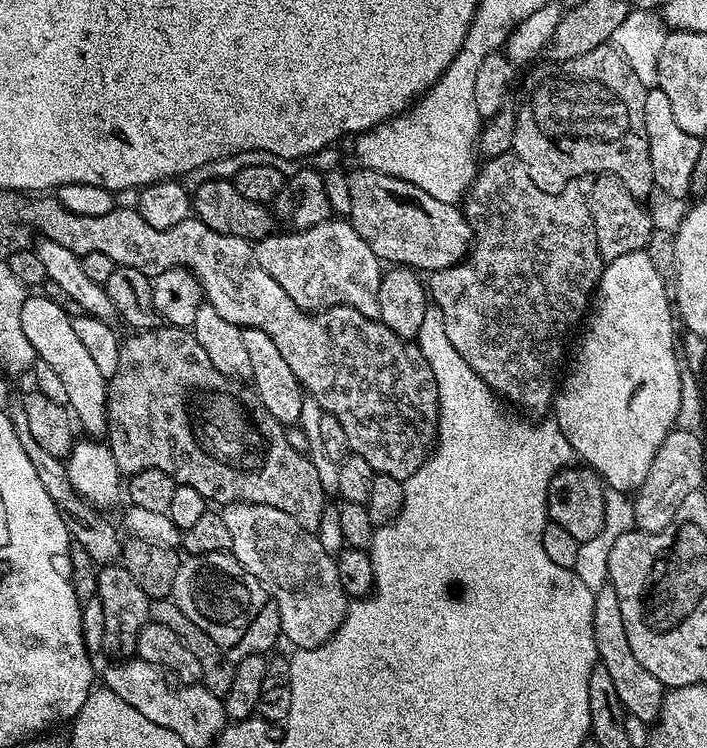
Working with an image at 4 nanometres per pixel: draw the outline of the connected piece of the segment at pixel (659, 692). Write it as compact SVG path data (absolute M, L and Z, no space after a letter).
M606 583L595 591L594 598L594 642L599 667L610 674L614 681L614 690L618 690L618 698L622 702L625 713L629 717L637 716L640 720L655 722L660 717L660 707L666 691L664 684L634 658L634 650L630 650L630 641L626 638L626 625L622 623L622 610L618 607L618 594L614 594L612 585Z

